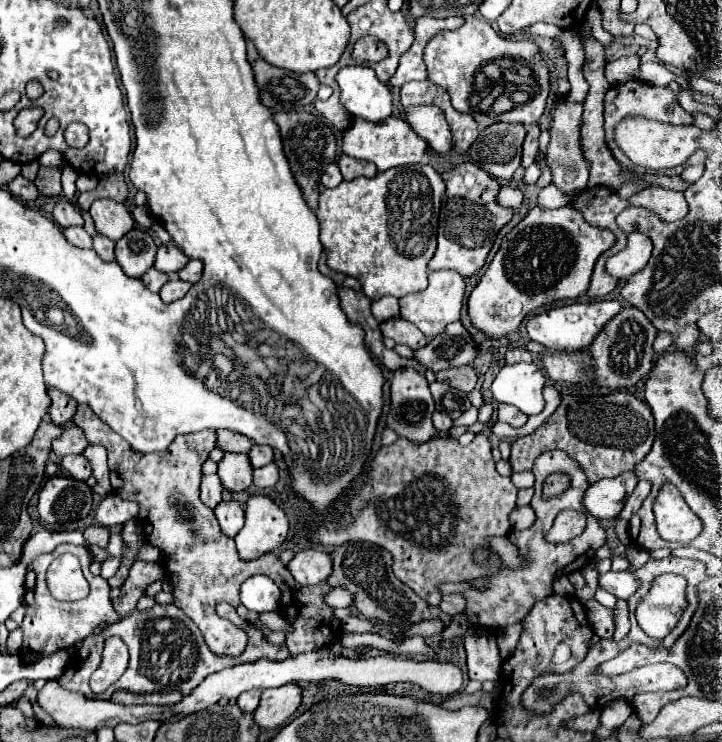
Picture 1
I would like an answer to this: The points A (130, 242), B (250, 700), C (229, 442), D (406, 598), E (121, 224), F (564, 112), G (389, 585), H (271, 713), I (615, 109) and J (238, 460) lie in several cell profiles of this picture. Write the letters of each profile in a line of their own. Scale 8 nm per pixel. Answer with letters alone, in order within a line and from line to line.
A
B
C
D G
E
F
H
I
J

